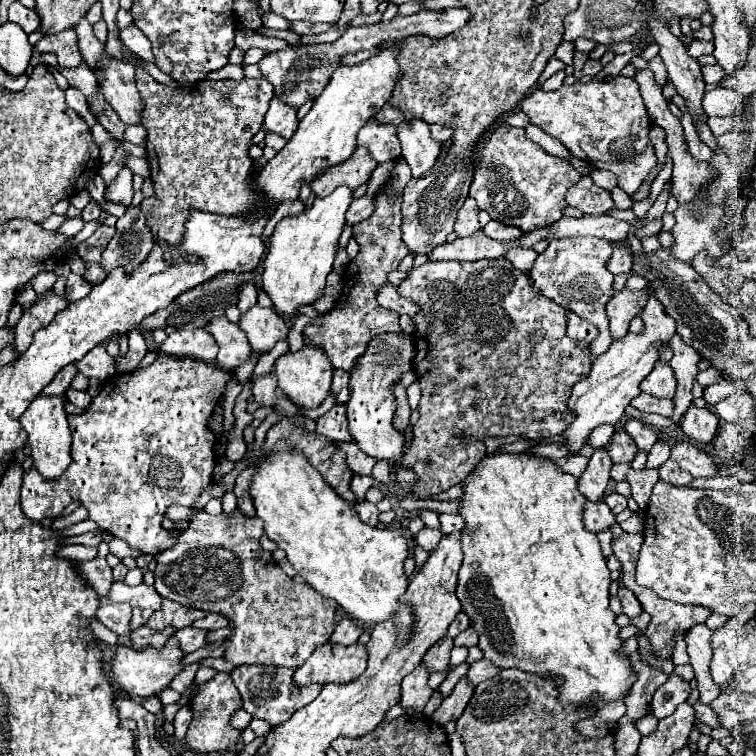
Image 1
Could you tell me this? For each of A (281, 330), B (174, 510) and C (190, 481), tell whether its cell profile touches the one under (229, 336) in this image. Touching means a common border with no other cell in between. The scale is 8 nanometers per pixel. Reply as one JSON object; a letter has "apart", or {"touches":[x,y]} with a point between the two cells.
{"A":{"touches":[246,337]},"B":"apart","C":{"touches":[223,367]}}

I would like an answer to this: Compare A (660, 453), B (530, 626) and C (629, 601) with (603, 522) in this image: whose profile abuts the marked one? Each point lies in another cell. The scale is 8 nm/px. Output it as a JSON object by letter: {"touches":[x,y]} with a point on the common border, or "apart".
{"A":"apart","B":{"touches":[582,519]},"C":"apart"}

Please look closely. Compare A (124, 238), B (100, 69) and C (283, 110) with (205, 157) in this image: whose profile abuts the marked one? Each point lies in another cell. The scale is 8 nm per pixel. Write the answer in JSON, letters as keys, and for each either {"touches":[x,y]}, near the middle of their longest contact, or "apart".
{"A":{"touches":[146,222]},"B":{"touches":[139,94]},"C":{"touches":[266,112]}}

